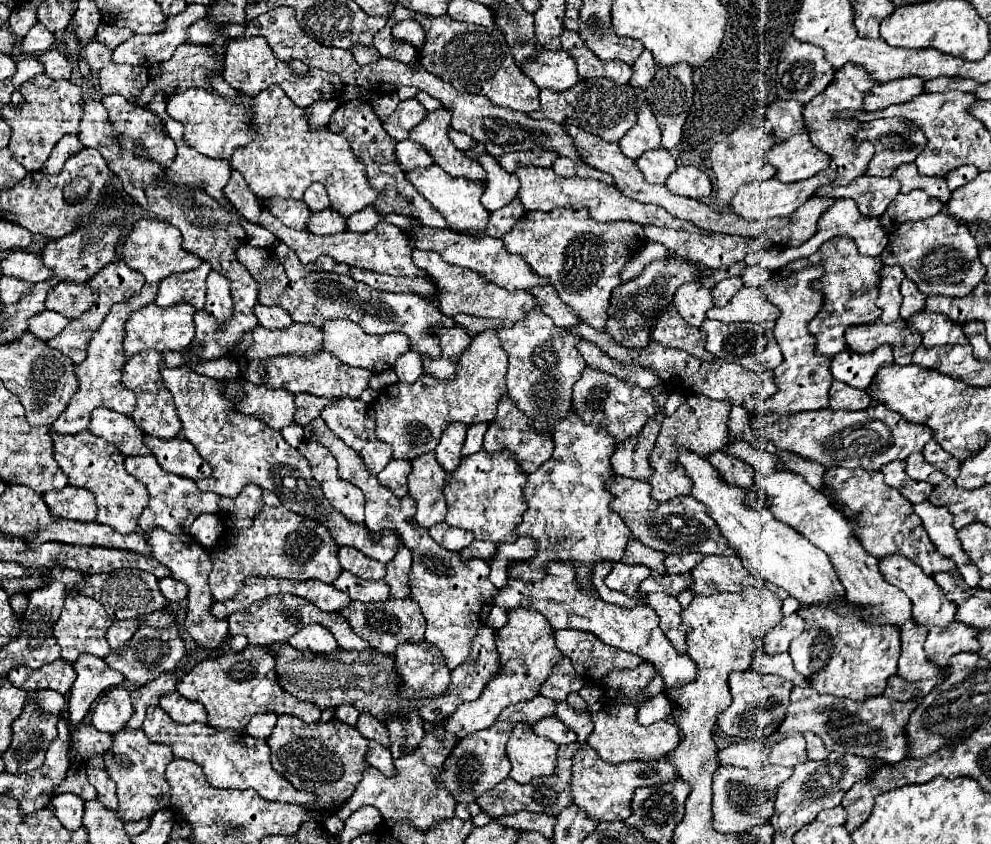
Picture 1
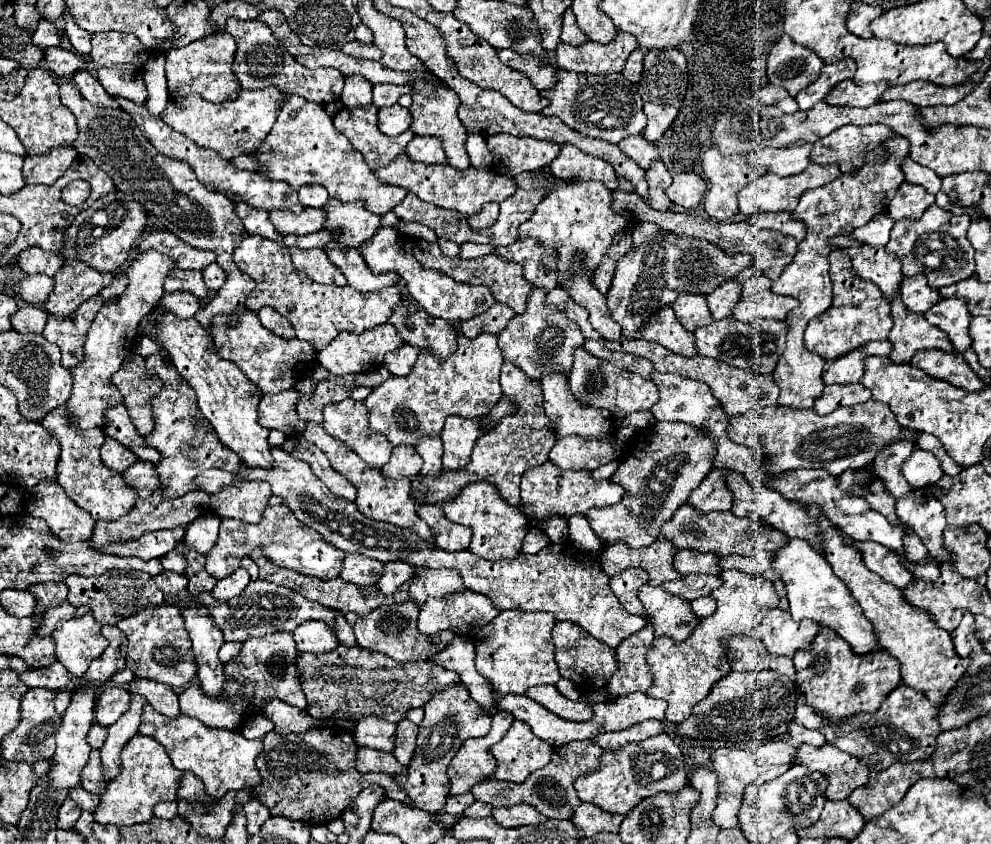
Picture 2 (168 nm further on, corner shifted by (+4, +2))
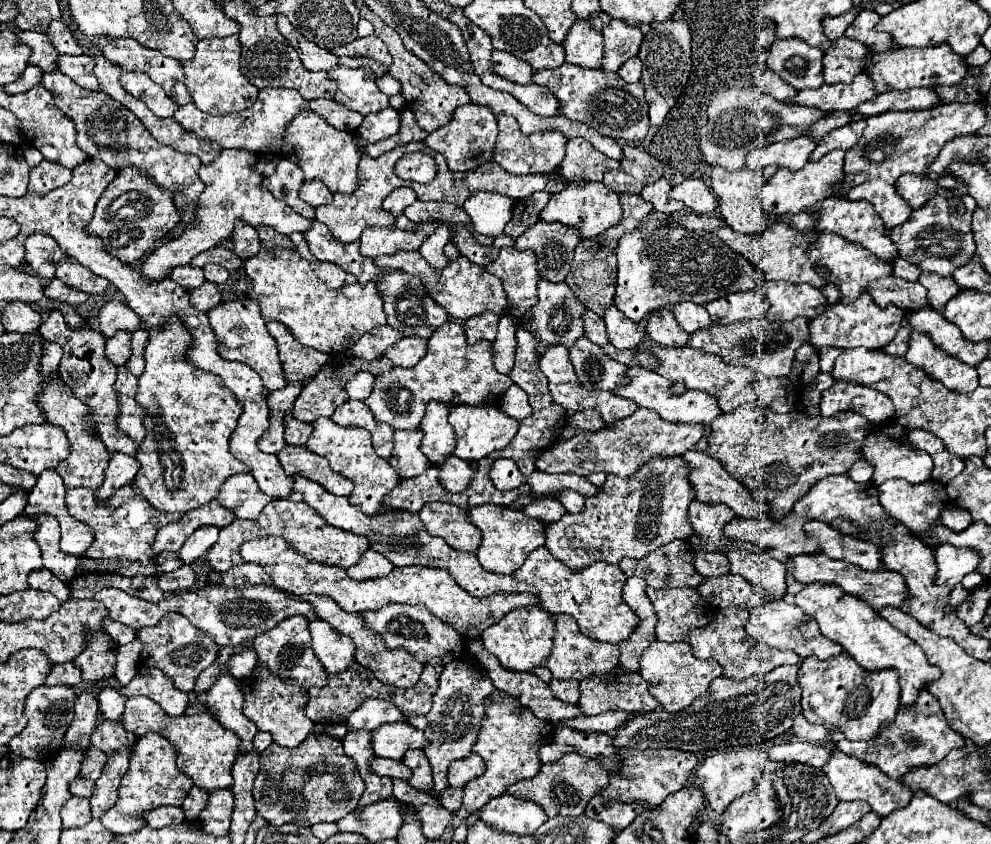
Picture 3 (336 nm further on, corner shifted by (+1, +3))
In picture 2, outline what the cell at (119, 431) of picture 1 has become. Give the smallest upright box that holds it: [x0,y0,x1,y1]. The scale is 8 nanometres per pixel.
[100,435,138,473]

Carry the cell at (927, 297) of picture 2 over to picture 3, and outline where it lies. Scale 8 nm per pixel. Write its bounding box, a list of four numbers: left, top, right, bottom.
[919,272,961,312]

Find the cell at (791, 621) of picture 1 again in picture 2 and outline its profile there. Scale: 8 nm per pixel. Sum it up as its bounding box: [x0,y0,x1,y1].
[750,609,818,655]

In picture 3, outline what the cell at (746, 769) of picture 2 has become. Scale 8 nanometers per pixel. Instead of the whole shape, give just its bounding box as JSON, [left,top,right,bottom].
[695,748,767,814]

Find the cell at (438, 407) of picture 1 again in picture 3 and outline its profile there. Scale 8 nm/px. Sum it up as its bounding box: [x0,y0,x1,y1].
[365,322,513,430]

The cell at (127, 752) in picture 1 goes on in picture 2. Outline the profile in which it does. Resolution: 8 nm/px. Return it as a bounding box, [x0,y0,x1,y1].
[94,733,182,827]

